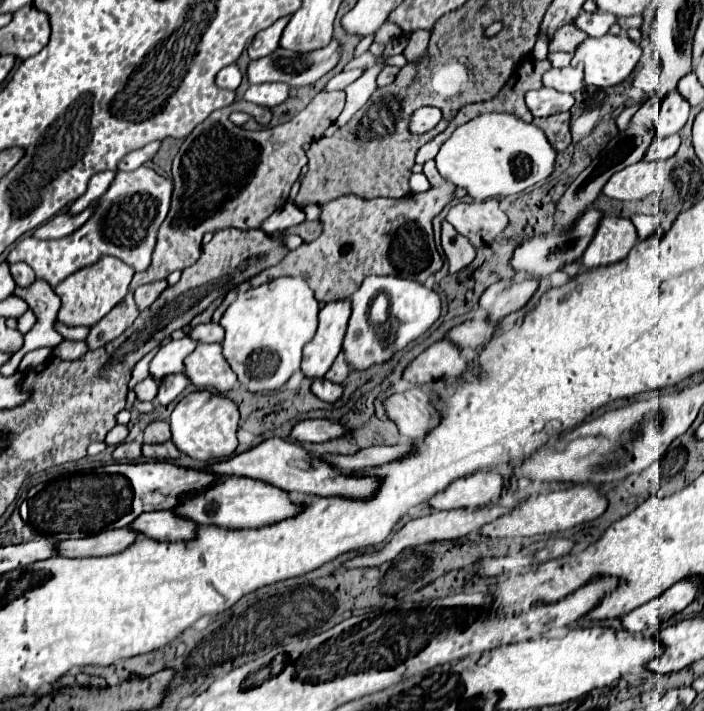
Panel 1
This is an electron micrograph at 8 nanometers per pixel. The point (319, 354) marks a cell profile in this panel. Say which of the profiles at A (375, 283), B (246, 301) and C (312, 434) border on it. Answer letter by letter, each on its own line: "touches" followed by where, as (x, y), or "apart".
A: touches (347, 323)
B: touches (311, 339)
C: apart

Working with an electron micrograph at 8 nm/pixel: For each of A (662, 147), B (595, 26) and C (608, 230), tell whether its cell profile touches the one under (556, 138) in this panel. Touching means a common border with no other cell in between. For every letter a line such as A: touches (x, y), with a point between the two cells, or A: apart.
A: apart
B: apart
C: apart

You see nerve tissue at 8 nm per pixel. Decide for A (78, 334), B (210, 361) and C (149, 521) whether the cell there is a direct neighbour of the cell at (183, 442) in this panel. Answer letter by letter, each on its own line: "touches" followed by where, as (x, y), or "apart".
A: apart
B: touches (213, 390)
C: apart

